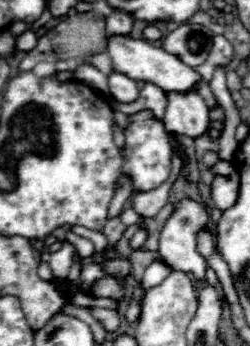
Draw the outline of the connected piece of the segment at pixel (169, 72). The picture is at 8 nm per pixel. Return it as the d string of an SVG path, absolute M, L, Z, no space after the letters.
M111 34L107 38L107 50L105 50L111 58L111 70L117 70L119 74L125 74L129 78L133 78L135 82L153 82L155 86L163 88L163 90L173 90L173 92L187 92L193 90L193 86L201 80L201 76L185 66L177 56L165 52L163 48L157 48L153 44L149 44L147 40L135 40L131 36L121 36L121 34Z

